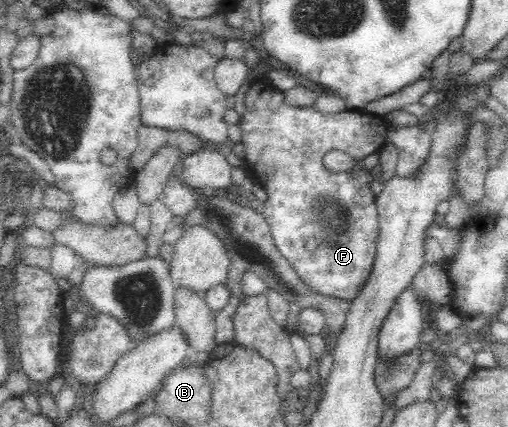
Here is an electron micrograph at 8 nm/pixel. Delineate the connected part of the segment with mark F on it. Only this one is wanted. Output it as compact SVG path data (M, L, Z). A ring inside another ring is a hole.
M266 79L253 80L245 94L245 112L243 116L239 118L239 128L241 129L241 146L239 147L239 154L246 161L249 167L250 173L256 176L261 181L264 189L266 190L266 199L264 202L263 218L269 223L269 227L272 233L274 244L276 245L279 252L283 256L289 259L289 263L295 267L295 271L307 286L311 289L321 293L325 296L332 296L333 298L341 298L348 302L355 300L359 296L359 292L365 288L369 276L371 276L373 270L373 264L375 264L375 256L377 254L377 242L380 234L379 229L379 211L377 211L377 196L373 194L371 188L371 182L373 182L373 174L370 174L371 169L364 168L364 166L353 166L349 172L337 172L333 173L327 170L323 165L323 158L327 155L327 152L331 152L333 149L337 149L346 153L353 159L353 161L363 161L367 156L375 154L381 147L383 147L387 141L390 125L383 118L383 116L370 115L367 112L361 112L358 110L346 110L339 112L338 114L322 114L315 110L315 107L291 107L285 105L285 97L283 92L278 88L274 87ZM307 240L318 240L319 244L309 250L307 248Z

